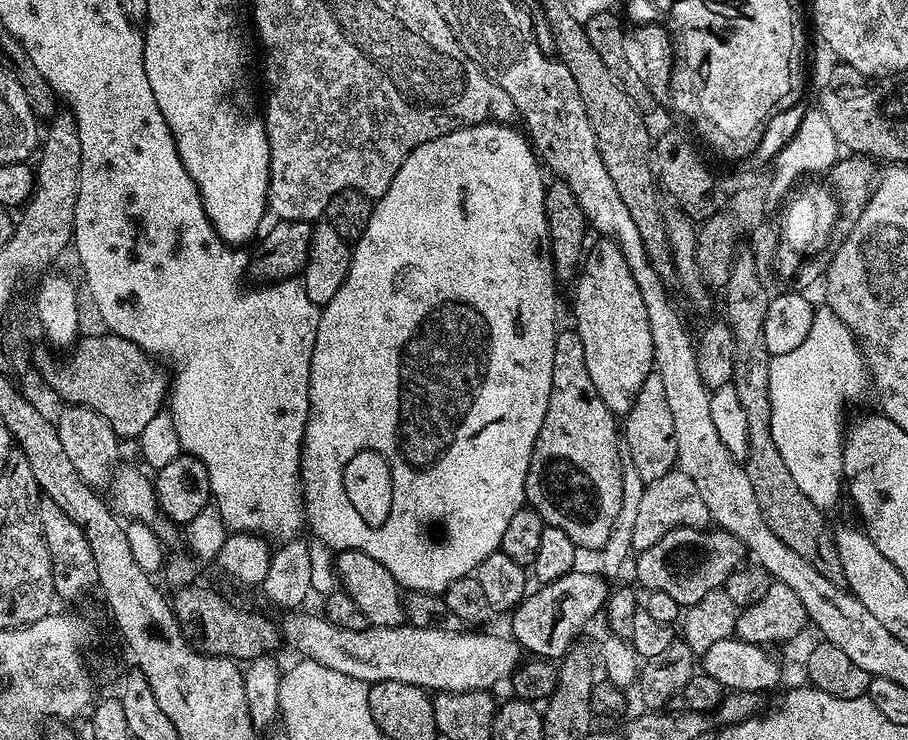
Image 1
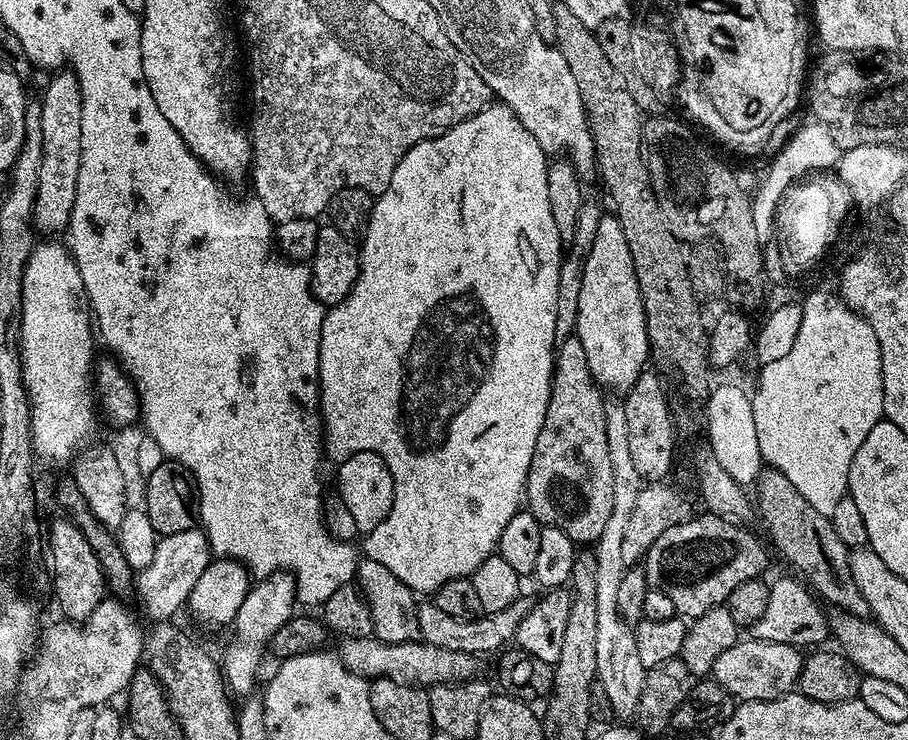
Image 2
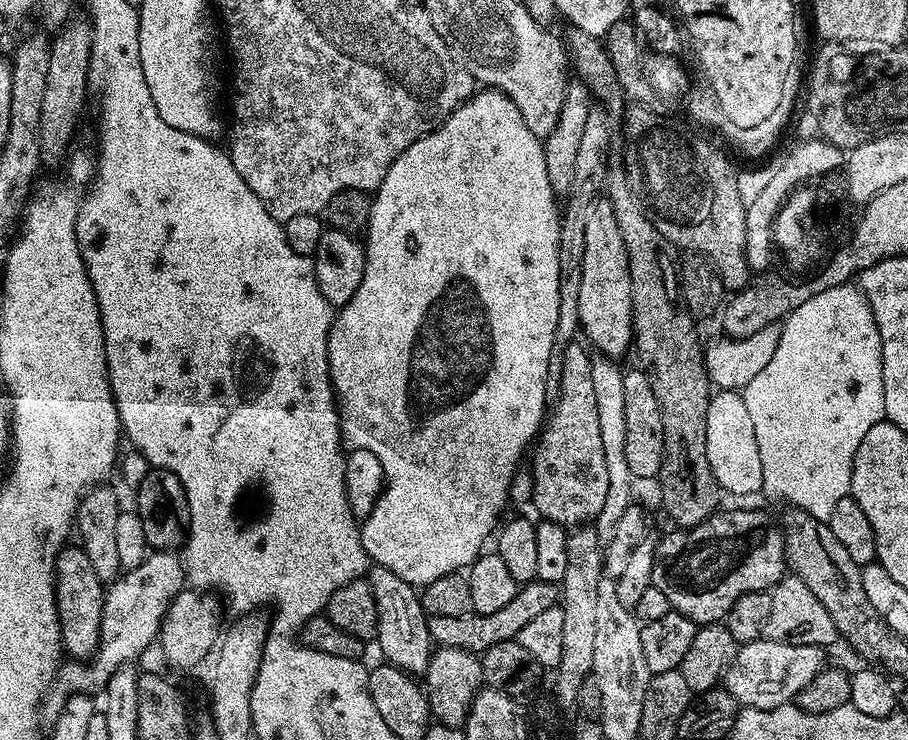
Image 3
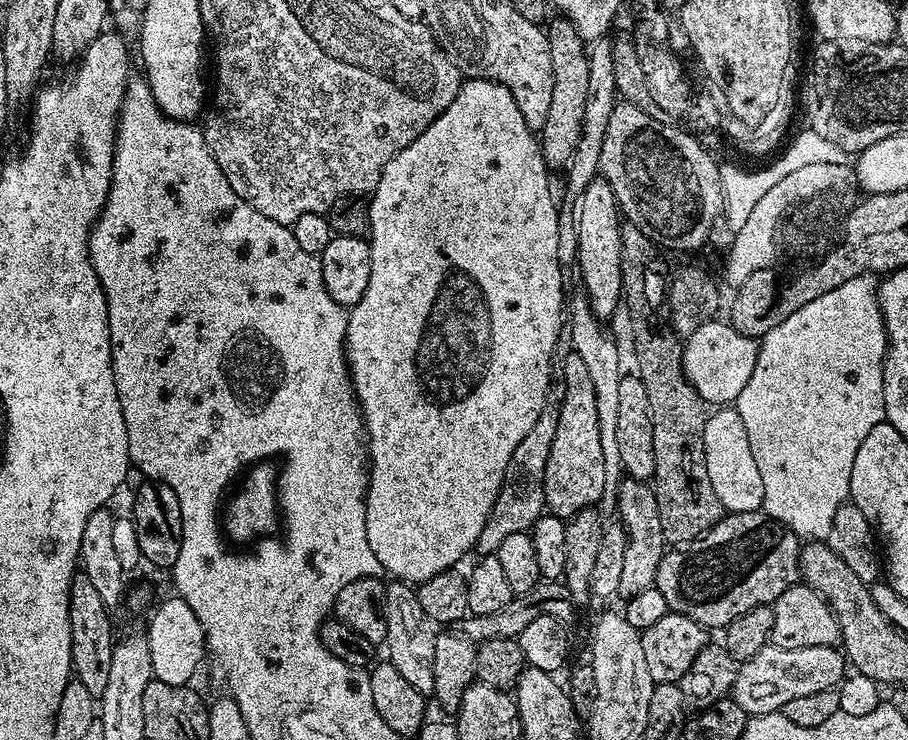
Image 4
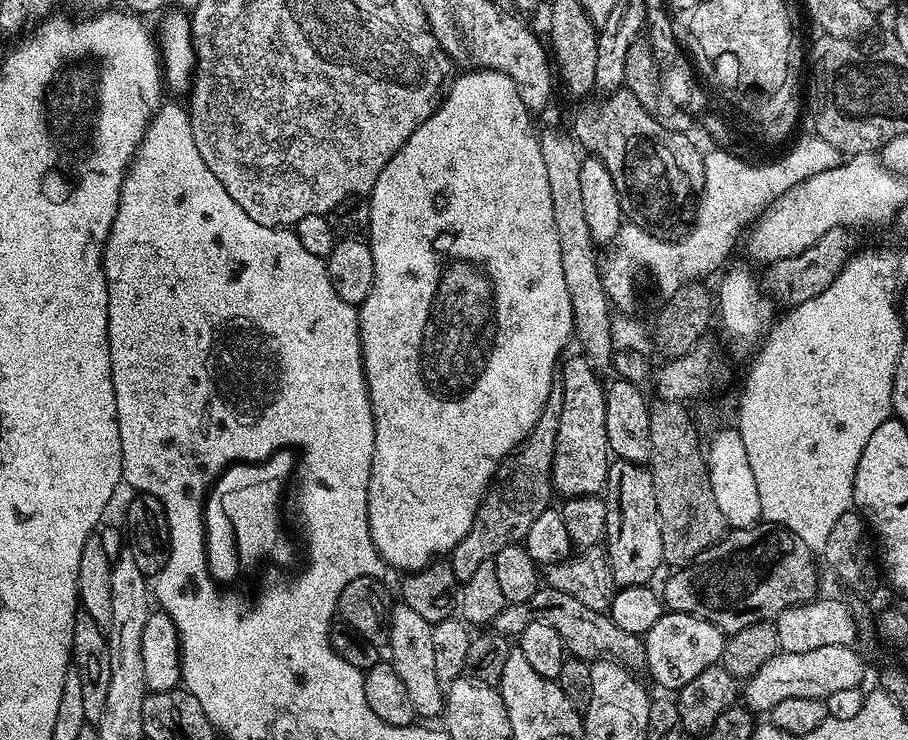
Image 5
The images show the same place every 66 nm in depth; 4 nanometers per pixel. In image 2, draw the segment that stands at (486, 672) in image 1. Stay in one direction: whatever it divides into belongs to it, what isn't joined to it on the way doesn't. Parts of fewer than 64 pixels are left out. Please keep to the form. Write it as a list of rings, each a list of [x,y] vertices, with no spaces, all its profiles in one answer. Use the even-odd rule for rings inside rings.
[[[375,635],[366,638],[347,637],[341,639],[338,658],[359,676],[365,678],[379,678],[389,676],[391,680],[397,680],[403,684],[417,686],[431,686],[434,684],[446,684],[471,680],[477,675],[477,657],[470,652],[451,652],[446,648],[439,648],[434,644],[413,642],[410,644],[387,644],[376,639]]]

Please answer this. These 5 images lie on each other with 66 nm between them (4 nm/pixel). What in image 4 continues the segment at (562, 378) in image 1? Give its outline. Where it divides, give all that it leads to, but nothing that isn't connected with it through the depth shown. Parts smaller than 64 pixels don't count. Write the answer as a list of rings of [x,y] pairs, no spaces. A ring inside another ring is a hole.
[[[574,351],[564,360],[566,398],[562,414],[558,414],[558,431],[550,442],[544,479],[544,507],[551,515],[567,518],[599,505],[606,482],[606,466],[602,462],[602,438],[598,435],[598,405],[594,399],[594,381],[588,367]]]

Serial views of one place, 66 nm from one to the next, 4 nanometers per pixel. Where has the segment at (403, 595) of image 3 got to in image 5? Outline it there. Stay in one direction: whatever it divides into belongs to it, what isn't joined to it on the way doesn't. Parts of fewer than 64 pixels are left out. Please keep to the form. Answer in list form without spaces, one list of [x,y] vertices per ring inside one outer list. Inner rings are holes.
[[[402,602],[393,603],[390,618],[390,638],[387,647],[392,648],[390,663],[402,678],[402,686],[406,686],[406,694],[410,694],[410,706],[414,706],[417,717],[424,722],[441,715],[446,703],[445,689],[438,682],[438,674],[434,671],[434,634],[430,622],[421,618],[415,610],[410,610]],[[424,719],[424,720],[423,720]]]

